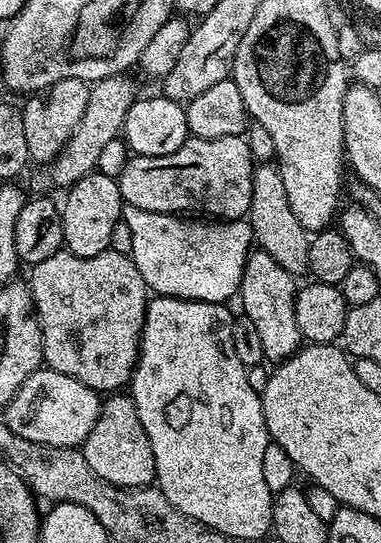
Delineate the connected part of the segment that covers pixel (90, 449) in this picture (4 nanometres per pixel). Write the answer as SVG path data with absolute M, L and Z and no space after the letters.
M113 392L102 401L99 420L95 420L95 428L87 436L87 440L79 447L81 454L91 467L91 472L109 484L123 488L139 488L140 486L154 485L157 473L155 472L155 452L151 452L151 440L147 440L147 432L143 432L143 423L139 420L139 412L135 412L132 397L125 392Z

